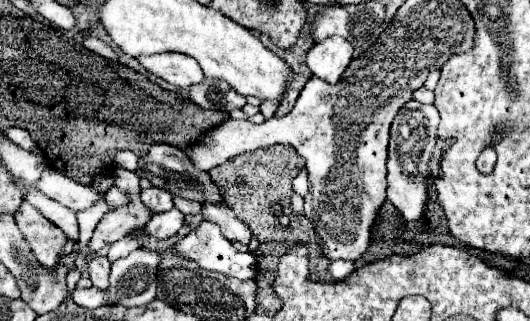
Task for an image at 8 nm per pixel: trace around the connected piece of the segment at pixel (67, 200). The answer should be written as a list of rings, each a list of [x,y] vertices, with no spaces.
[[[46,168],[42,172],[40,190],[44,190],[48,196],[54,196],[54,200],[58,200],[60,204],[68,206],[74,212],[88,210],[102,198],[102,192],[98,192],[86,184],[74,182],[72,178],[64,176],[52,168]]]

